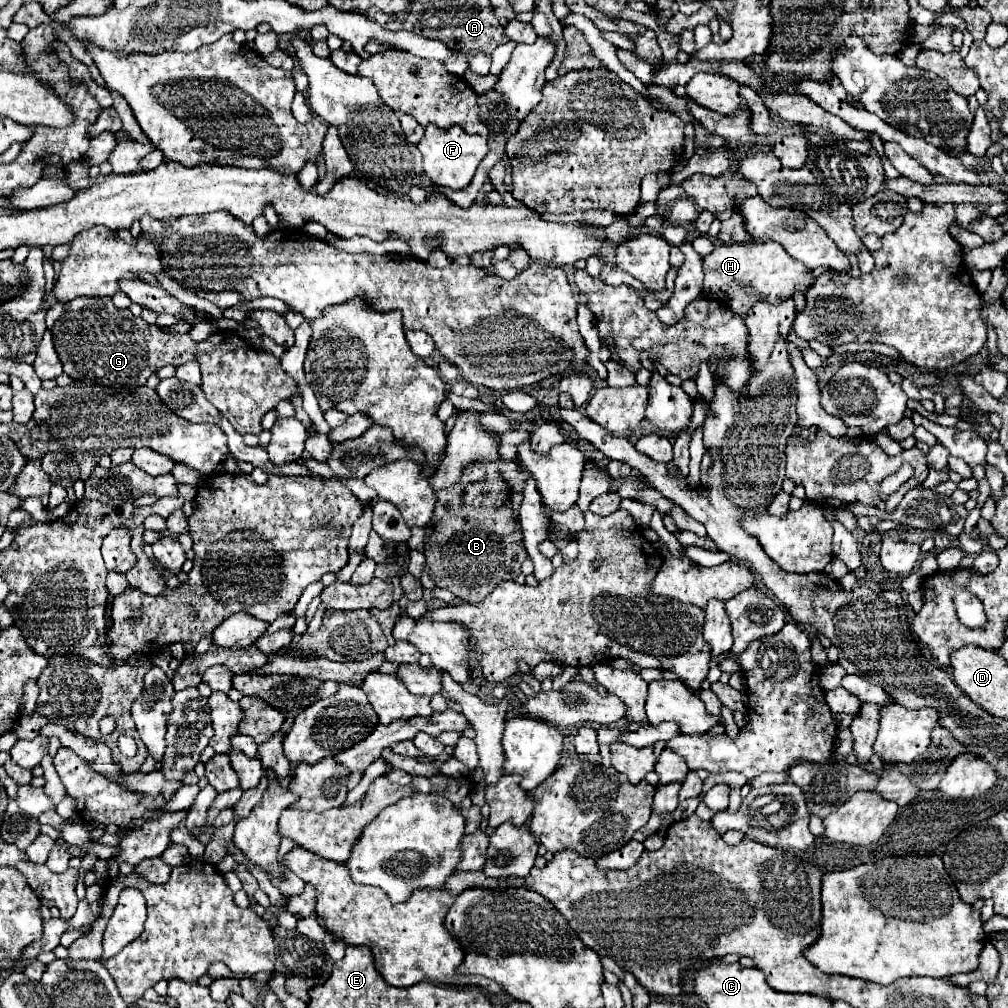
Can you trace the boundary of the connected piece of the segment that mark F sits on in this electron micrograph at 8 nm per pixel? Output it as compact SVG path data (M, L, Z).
M435 124L427 126L425 136L417 144L417 148L423 156L423 172L433 180L433 184L443 186L443 188L451 188L451 190L467 188L471 184L475 168L489 152L485 136L471 136L461 126L441 130Z

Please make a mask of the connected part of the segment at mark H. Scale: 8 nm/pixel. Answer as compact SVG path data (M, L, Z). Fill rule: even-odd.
M751 242L751 244L733 244L733 246L715 246L715 252L703 258L703 270L705 270L705 284L703 288L707 292L727 292L727 304L729 308L745 316L749 308L757 302L757 296L747 296L743 290L743 284L753 286L755 290L763 292L767 302L777 302L777 300L787 300L795 294L795 290L807 292L813 286L813 276L811 270L805 268L801 262L793 260L785 248L777 242ZM765 252L765 264L761 260L761 254Z

